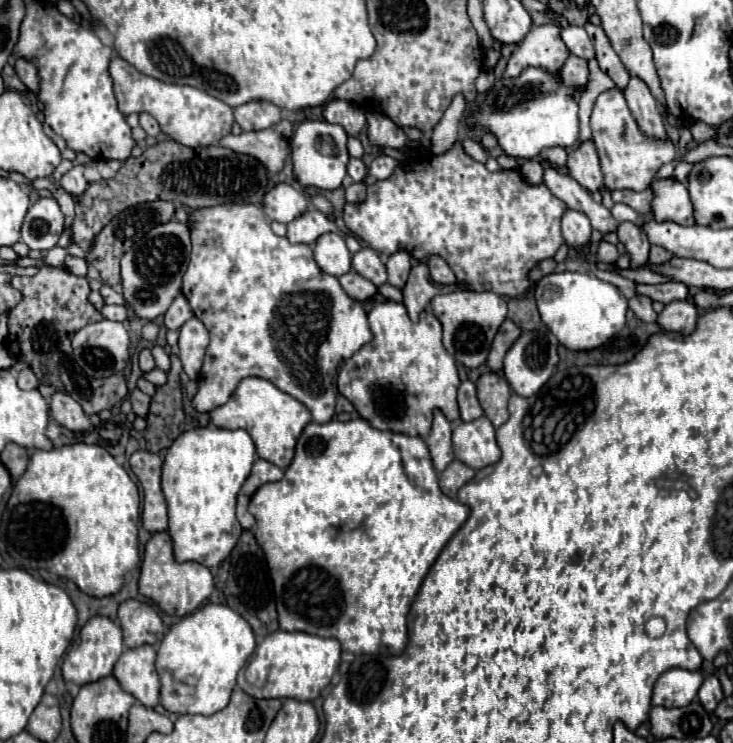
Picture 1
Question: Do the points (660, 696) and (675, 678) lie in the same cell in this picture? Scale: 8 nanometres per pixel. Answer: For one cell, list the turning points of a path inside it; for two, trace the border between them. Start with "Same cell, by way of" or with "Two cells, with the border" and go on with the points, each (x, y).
Same cell, by way of (660, 682)

